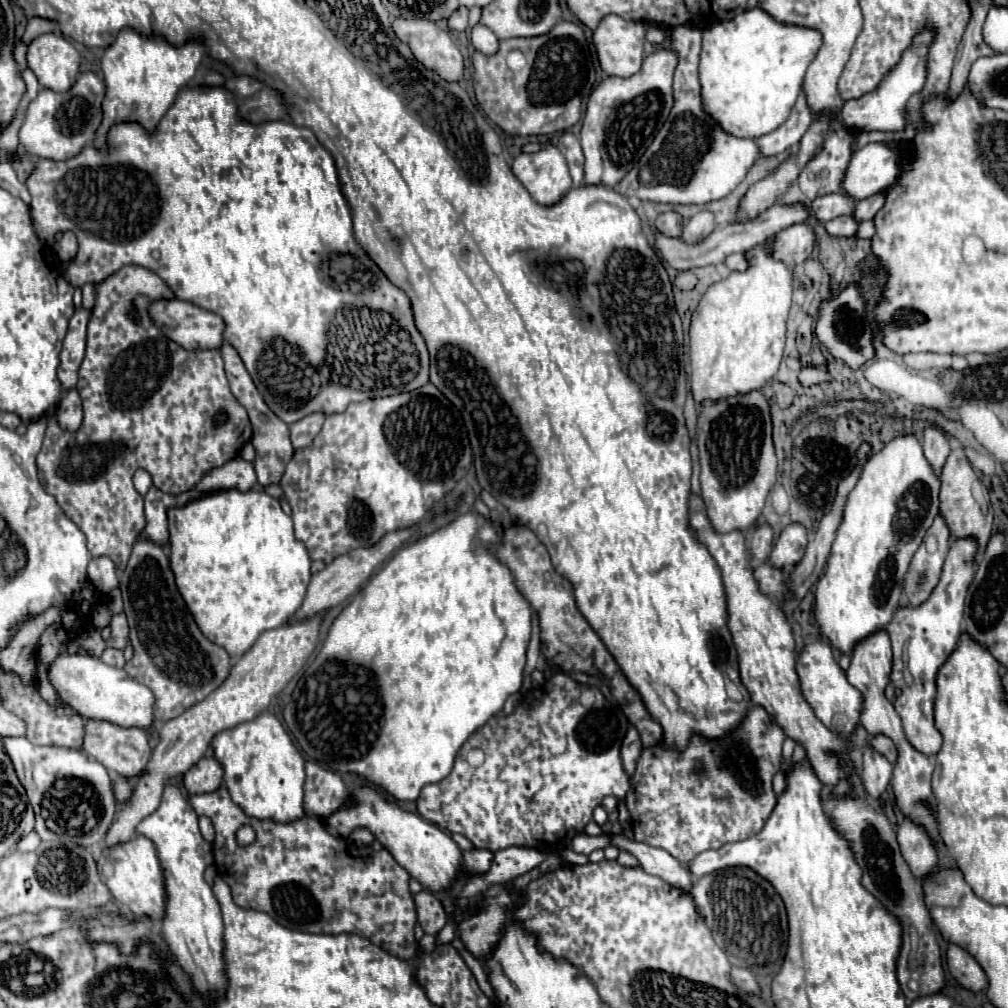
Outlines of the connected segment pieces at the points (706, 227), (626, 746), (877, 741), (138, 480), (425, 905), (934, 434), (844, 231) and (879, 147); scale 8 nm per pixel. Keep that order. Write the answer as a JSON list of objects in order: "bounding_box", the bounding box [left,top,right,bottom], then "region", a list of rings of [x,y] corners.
[{"bounding_box":[681,210,717,244],"region":[[[701,210],[701,212],[697,212],[691,220],[685,222],[681,240],[689,242],[689,244],[695,244],[695,242],[703,240],[705,236],[709,236],[715,228],[717,228],[717,224],[715,224],[715,216],[713,216],[713,212],[709,212],[709,210]]]},{"bounding_box":[621,726,643,776],"region":[[[631,726],[621,742],[621,762],[623,762],[623,770],[627,772],[627,776],[633,776],[637,758],[641,756],[641,750],[643,750],[643,746],[637,736],[637,730]]]},{"bounding_box":[871,736,897,764],"region":[[[875,736],[875,738],[871,740],[871,744],[873,744],[873,748],[877,748],[877,752],[881,752],[891,764],[897,762],[897,748],[895,748],[893,740],[889,740],[887,736]]]},{"bounding_box":[133,468,153,496],"region":[[[141,468],[135,472],[133,482],[135,482],[135,488],[137,488],[137,492],[139,492],[141,496],[145,496],[145,494],[147,494],[147,490],[151,488],[151,484],[153,484],[151,474],[149,474],[147,470],[141,470]]]},{"bounding_box":[415,890,447,936],"region":[[[421,890],[419,894],[415,894],[415,908],[419,924],[427,934],[435,936],[447,924],[447,914],[441,902],[431,892]]]},{"bounding_box":[923,428,951,472],"region":[[[925,428],[923,430],[923,450],[925,456],[929,460],[929,464],[933,464],[933,468],[937,468],[937,472],[941,472],[949,452],[951,452],[951,444],[949,444],[949,434],[943,432],[941,428]]]},{"bounding_box":[825,216,859,238],"region":[[[839,216],[837,220],[825,222],[825,230],[831,236],[839,236],[839,238],[855,236],[857,234],[857,228],[859,228],[859,220],[855,216]]]},{"bounding_box":[843,142,901,200],"region":[[[873,142],[853,154],[849,172],[845,174],[843,188],[849,196],[863,200],[889,188],[901,170],[901,154],[885,142]]]}]

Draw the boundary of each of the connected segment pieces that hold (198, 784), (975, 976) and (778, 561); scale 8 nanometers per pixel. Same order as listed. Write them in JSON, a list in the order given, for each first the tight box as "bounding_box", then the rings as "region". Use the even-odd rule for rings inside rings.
[{"bounding_box":[183,756,223,794],"region":[[[209,756],[201,758],[199,764],[191,766],[183,776],[183,784],[189,794],[215,792],[221,786],[221,780],[223,780],[223,768],[221,764],[217,764],[215,758]]]},{"bounding_box":[947,944,987,992],"region":[[[951,944],[947,950],[947,966],[949,966],[951,976],[967,990],[979,992],[987,986],[987,976],[983,968],[979,966],[979,962],[967,950],[955,944]]]},{"bounding_box":[771,524,807,572],"region":[[[789,524],[777,538],[773,552],[771,552],[771,564],[789,572],[793,570],[807,548],[807,528],[801,524]]]}]

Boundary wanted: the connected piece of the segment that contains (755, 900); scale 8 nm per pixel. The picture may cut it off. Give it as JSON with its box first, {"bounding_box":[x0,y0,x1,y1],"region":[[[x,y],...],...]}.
{"bounding_box":[689,866,787,976],"region":[[[729,866],[697,878],[689,894],[717,946],[727,954],[733,966],[747,968],[761,976],[777,974],[781,970],[787,950],[787,914],[781,896],[765,878],[751,868]]]}

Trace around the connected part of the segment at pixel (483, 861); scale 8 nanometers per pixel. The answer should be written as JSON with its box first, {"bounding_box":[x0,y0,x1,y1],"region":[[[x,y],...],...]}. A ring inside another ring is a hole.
{"bounding_box":[463,850,493,874],"region":[[[471,850],[465,852],[465,860],[463,860],[463,868],[465,874],[479,874],[479,872],[487,872],[491,868],[493,862],[493,852],[489,850]]]}

